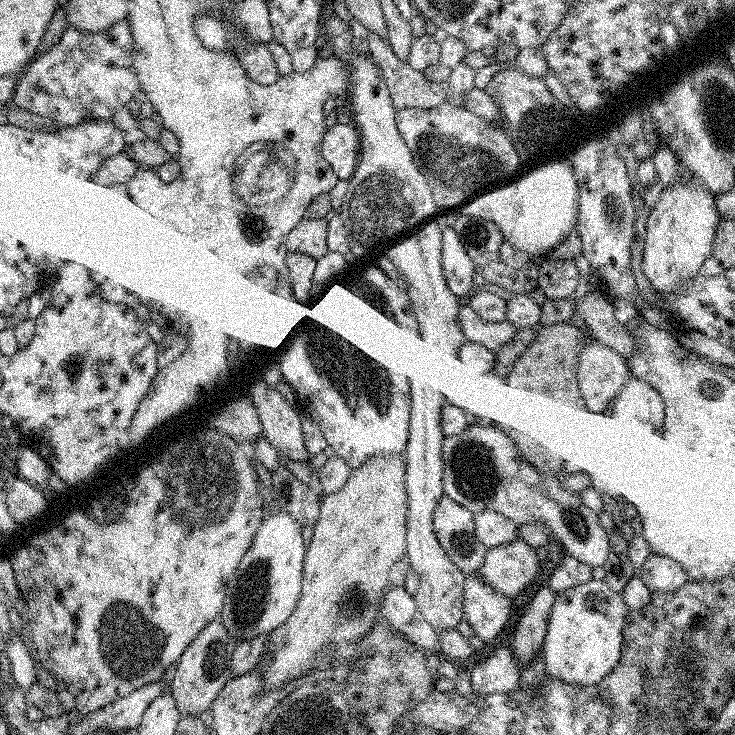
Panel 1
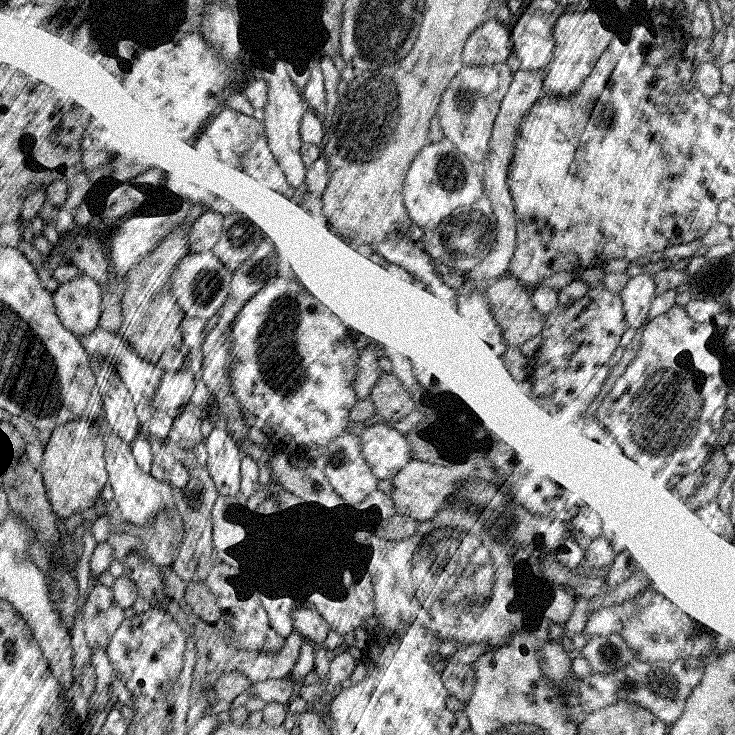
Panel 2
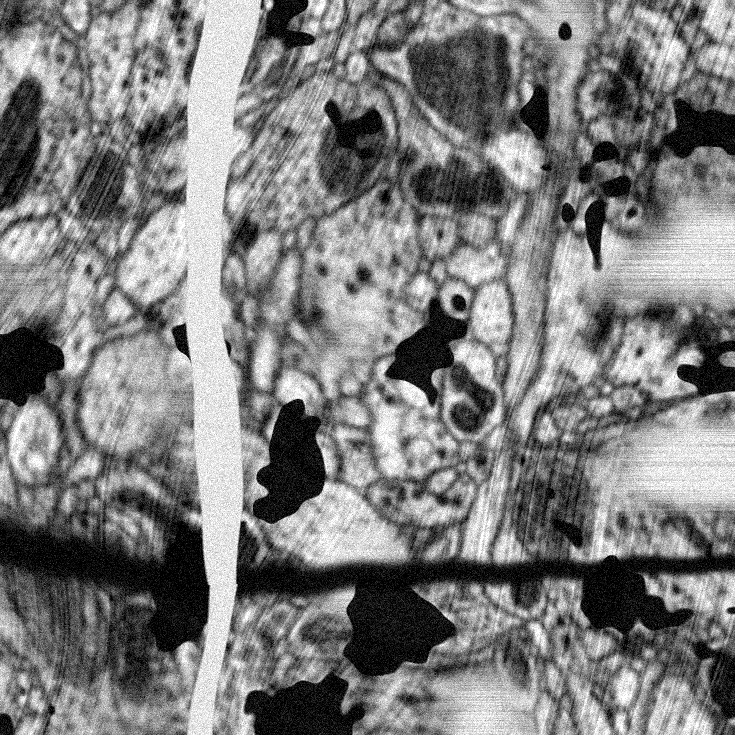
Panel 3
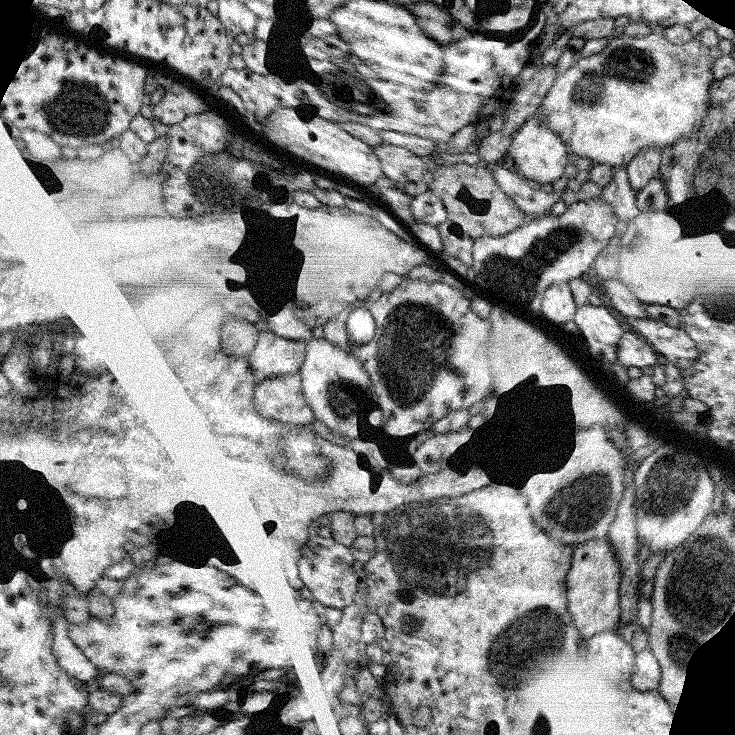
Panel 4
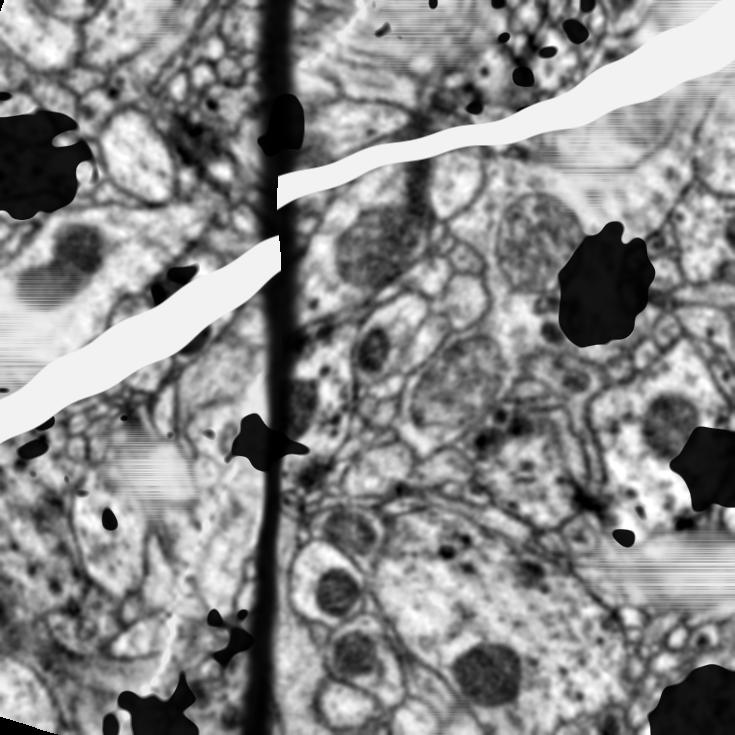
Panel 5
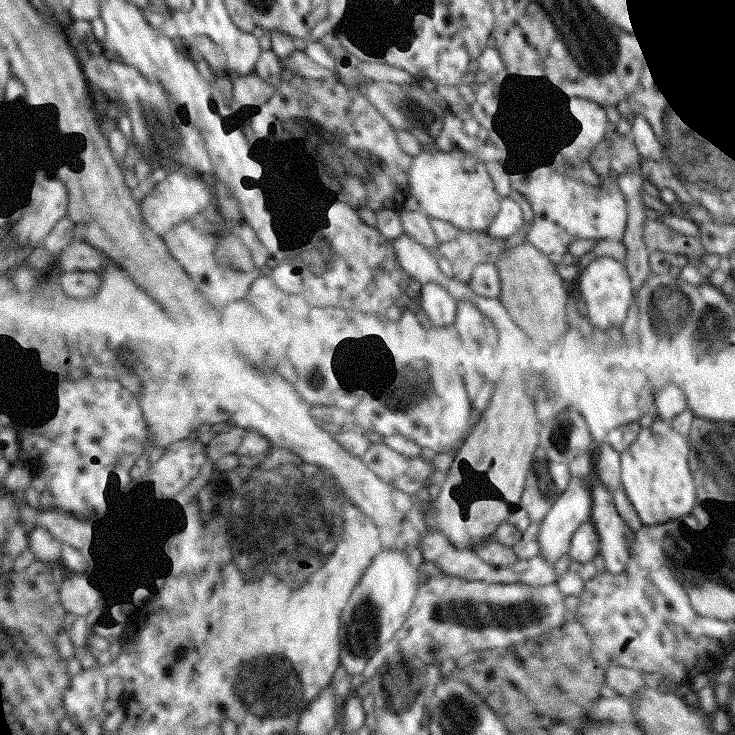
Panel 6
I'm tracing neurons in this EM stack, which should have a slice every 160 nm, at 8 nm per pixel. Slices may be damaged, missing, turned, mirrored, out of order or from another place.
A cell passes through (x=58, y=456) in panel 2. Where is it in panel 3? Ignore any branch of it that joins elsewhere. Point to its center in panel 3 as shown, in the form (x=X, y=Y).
(x=30, y=243)

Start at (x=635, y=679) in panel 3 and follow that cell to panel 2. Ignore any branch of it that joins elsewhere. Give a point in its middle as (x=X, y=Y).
(x=531, y=42)

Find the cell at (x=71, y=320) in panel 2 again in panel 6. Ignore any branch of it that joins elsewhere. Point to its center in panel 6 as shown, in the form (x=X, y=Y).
(x=605, y=289)

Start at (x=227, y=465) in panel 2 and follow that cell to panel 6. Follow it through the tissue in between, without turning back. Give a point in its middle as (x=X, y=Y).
(x=439, y=304)

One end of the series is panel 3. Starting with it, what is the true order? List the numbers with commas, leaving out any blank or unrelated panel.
3, 6, 4, 1, 5, 2

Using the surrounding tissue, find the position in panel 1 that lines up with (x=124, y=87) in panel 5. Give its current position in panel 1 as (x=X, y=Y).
(x=687, y=181)

